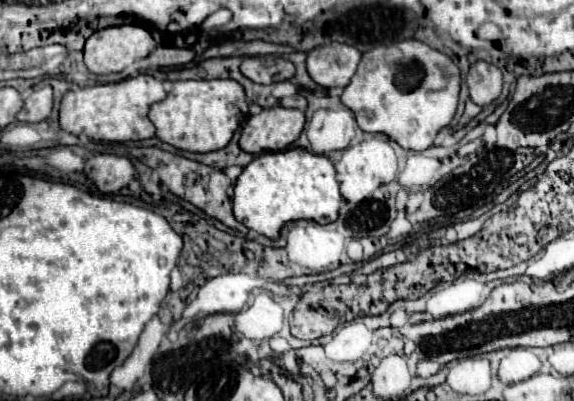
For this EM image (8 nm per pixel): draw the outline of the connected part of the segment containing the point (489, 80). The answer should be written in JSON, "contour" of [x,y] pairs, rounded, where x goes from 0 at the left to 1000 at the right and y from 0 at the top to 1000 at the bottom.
{"contour":[[[829,152],[826,162],[819,162],[812,212],[819,227],[819,247],[829,262],[850,262],[861,247],[868,247],[875,227],[875,182],[864,162]]]}

